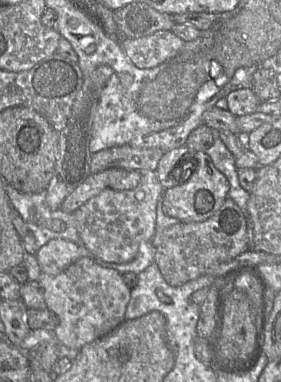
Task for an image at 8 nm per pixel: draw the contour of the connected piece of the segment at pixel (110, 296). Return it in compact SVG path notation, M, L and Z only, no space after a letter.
M88 256L80 257L58 274L50 275L42 272L37 283L43 290L46 309L58 317L58 325L53 331L58 344L80 350L83 346L111 333L125 320L131 289L127 287L118 271L102 267Z

